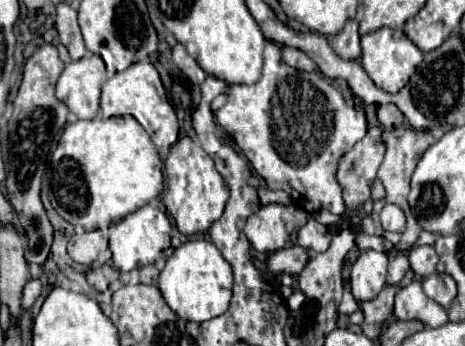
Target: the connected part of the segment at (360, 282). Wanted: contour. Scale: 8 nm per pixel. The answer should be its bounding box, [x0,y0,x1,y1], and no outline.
[351,251,389,301]

